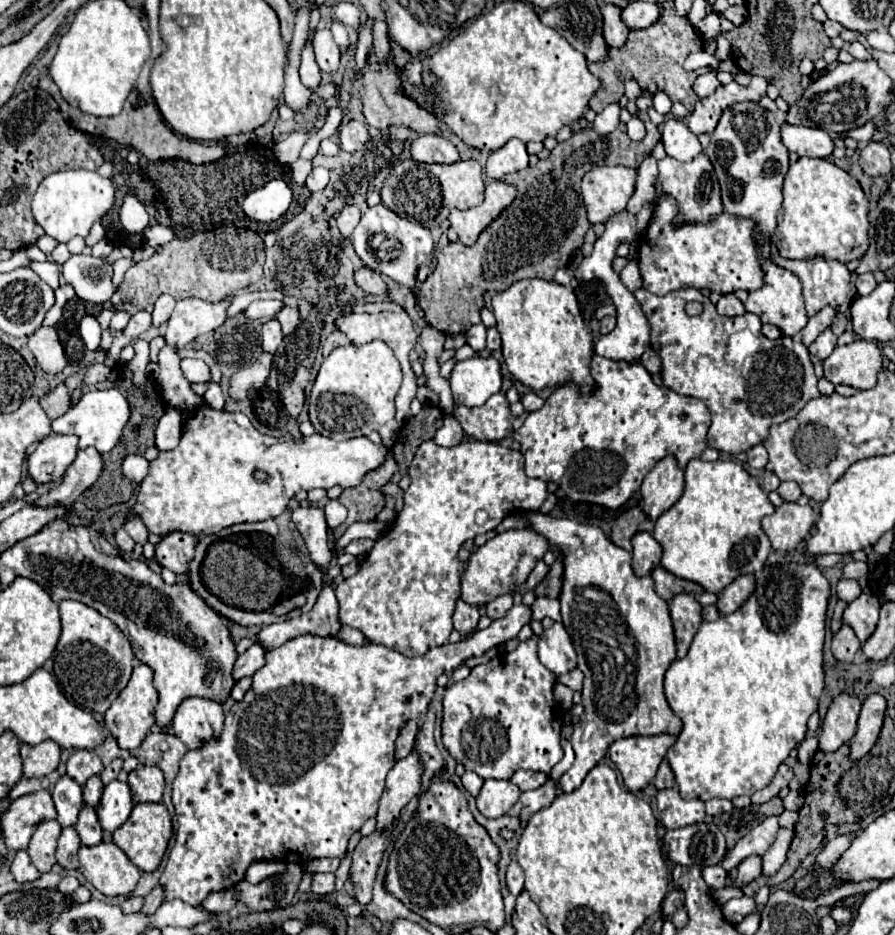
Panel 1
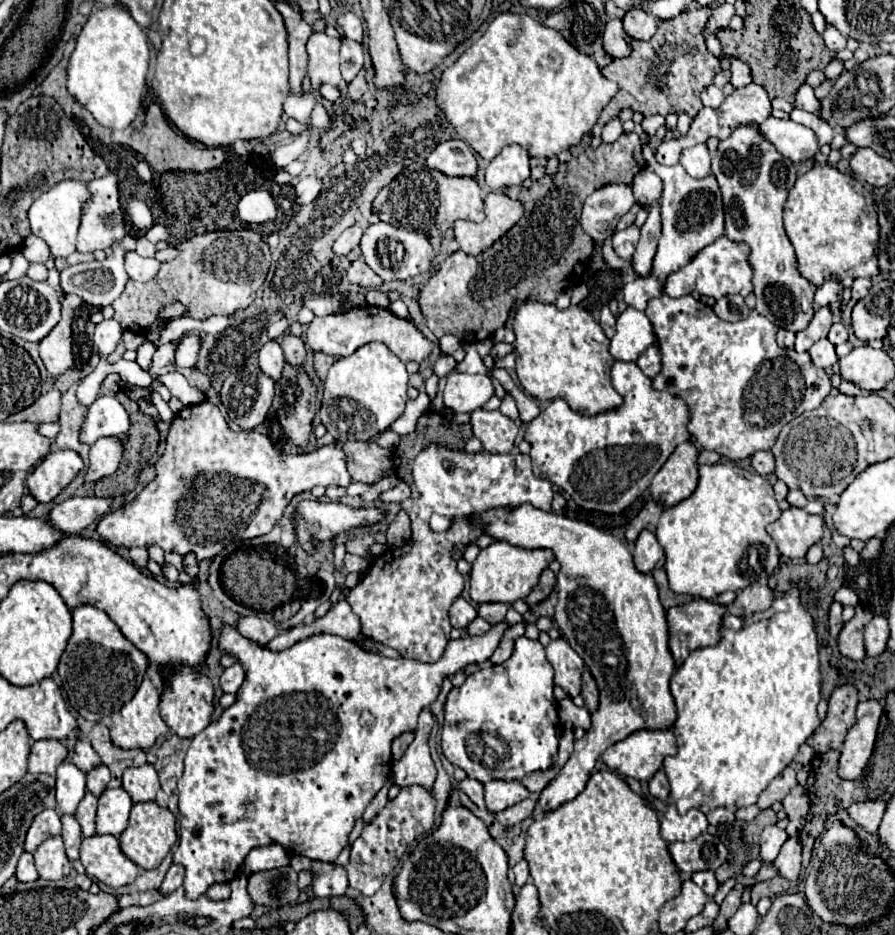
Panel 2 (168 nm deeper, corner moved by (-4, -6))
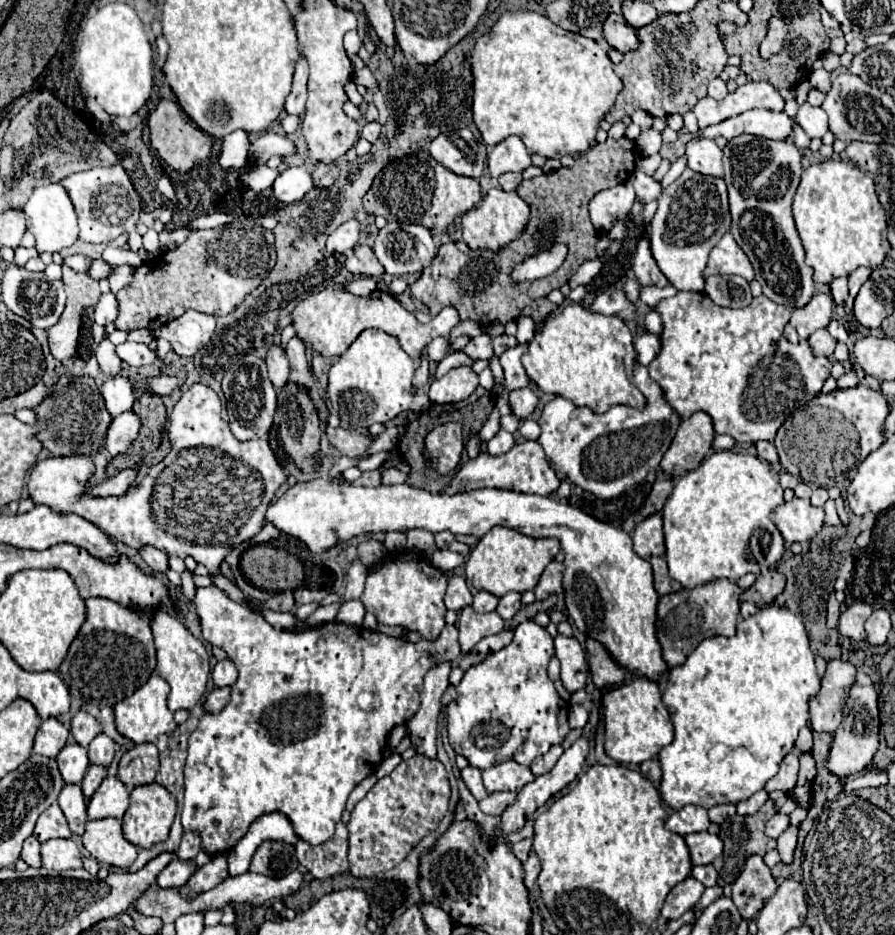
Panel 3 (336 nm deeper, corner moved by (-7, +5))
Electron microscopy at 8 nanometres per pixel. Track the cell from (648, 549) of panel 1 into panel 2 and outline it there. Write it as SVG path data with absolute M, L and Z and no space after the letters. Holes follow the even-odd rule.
M643 530L635 542L635 552L633 552L635 568L643 574L649 574L655 568L663 568L665 564L665 552L659 546L657 538L653 532Z

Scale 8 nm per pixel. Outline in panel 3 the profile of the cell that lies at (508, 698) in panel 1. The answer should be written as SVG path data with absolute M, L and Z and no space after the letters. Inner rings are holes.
M524 621L514 629L514 637L504 649L472 665L456 687L456 701L448 705L448 737L452 749L464 755L470 765L488 769L508 759L528 767L552 745L560 745L570 727L568 705L556 693L546 673L552 655L554 641L548 631L534 621Z

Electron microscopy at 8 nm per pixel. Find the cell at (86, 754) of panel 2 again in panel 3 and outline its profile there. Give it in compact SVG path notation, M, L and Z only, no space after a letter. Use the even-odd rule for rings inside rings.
M78 711L74 717L72 717L72 735L74 735L74 739L76 739L76 743L80 743L80 745L88 745L100 731L102 731L102 727L98 725L98 721L90 715L90 713L86 713L86 711Z

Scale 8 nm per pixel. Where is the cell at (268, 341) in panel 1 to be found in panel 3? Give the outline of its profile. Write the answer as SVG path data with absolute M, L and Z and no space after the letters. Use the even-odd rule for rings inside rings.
M272 345L266 357L266 365L268 365L268 379L272 381L274 389L282 389L288 383L288 375L290 375L290 365L286 359L286 353L280 349L280 345Z

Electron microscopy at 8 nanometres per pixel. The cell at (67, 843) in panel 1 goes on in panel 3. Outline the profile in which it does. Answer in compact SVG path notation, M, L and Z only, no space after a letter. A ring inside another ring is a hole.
M74 783L64 785L64 789L58 795L58 803L68 819L70 831L74 835L82 835L88 815L86 815L86 801L84 801L80 785L74 785Z

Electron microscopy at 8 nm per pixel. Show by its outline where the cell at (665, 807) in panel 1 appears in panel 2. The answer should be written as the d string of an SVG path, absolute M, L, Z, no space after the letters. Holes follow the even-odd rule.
M669 802L663 818L661 818L661 838L665 842L677 842L677 840L693 840L701 832L707 830L707 818L701 810L691 808L687 814L679 814L675 804Z

